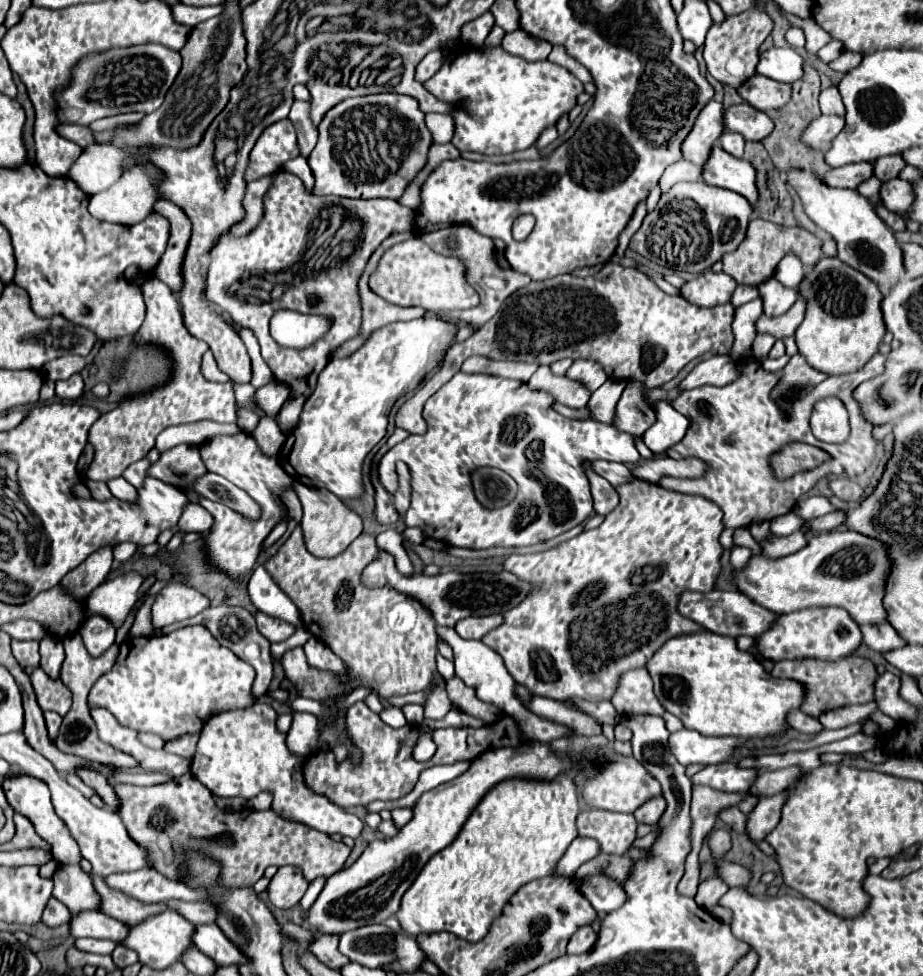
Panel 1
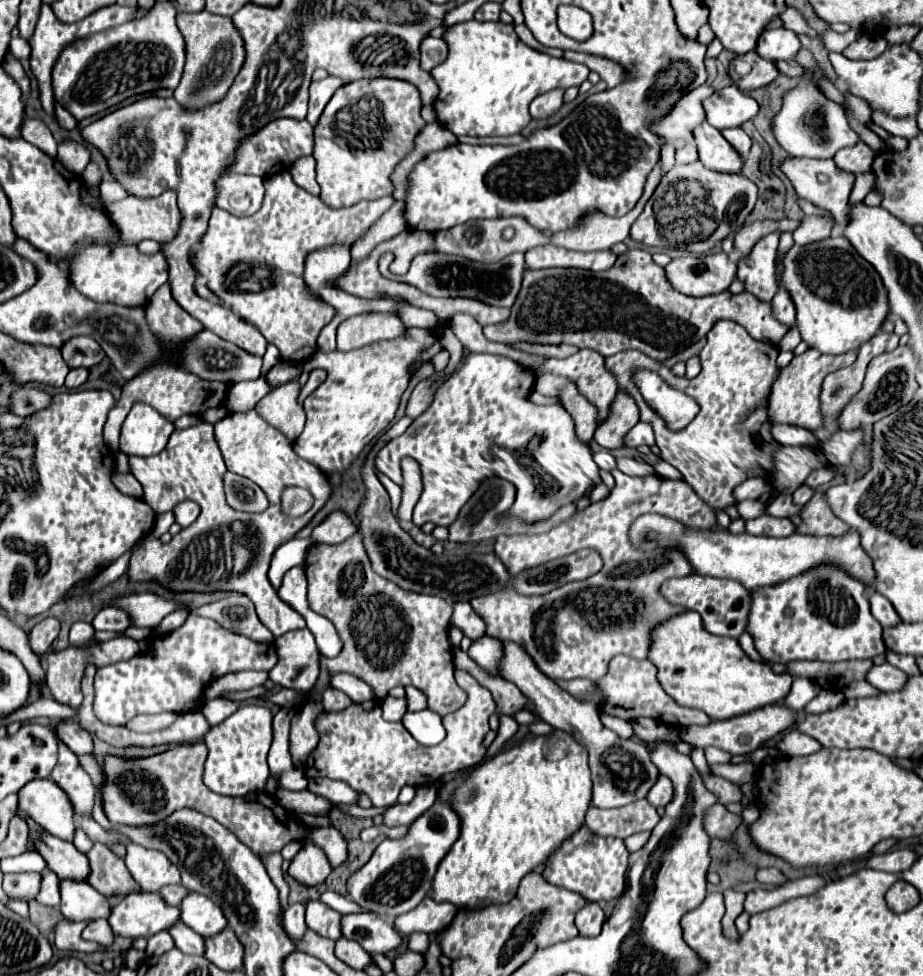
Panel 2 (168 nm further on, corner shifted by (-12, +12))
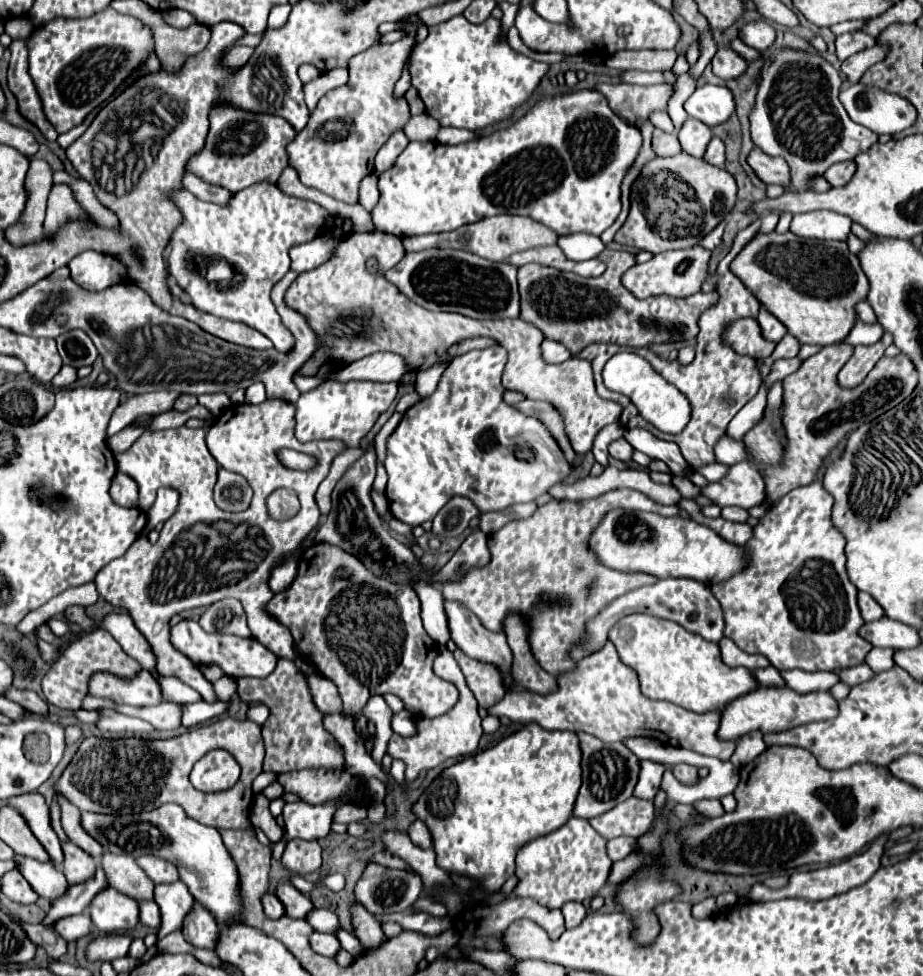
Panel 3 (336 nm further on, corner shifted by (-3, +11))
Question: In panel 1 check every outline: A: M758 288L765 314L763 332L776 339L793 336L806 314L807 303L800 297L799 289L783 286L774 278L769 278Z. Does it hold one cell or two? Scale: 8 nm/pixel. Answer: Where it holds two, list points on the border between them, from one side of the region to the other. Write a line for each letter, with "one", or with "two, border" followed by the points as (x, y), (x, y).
A: two, border (799, 296), (788, 310), (782, 314), (765, 316)

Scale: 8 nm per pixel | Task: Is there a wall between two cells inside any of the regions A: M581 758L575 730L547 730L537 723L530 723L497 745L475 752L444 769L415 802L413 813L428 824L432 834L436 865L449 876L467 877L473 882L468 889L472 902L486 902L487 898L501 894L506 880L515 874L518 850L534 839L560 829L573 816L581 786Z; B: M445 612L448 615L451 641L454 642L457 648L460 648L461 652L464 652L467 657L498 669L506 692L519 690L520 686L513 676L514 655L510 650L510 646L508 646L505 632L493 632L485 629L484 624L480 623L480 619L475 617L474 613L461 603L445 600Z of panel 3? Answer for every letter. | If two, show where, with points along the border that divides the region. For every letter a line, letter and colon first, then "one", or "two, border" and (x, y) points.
A: one
B: one

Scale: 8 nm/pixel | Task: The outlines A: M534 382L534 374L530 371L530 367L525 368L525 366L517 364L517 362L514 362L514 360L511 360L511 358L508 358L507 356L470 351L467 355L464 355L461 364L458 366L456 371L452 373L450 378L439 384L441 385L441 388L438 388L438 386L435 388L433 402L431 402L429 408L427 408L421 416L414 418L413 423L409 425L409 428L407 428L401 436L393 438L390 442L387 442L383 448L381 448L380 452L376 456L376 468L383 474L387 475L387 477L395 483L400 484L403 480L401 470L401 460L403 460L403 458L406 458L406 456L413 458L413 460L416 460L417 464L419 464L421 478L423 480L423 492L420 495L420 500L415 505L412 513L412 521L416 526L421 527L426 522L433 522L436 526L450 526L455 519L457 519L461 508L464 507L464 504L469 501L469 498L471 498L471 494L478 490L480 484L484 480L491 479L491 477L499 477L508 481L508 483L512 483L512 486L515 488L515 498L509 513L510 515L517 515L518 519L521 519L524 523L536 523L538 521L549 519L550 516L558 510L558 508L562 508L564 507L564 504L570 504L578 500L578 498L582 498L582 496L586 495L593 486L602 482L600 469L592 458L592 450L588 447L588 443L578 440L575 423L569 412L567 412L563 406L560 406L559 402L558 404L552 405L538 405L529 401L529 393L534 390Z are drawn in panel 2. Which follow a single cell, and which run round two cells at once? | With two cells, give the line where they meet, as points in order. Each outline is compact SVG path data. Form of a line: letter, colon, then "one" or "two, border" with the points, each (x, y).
A: one

